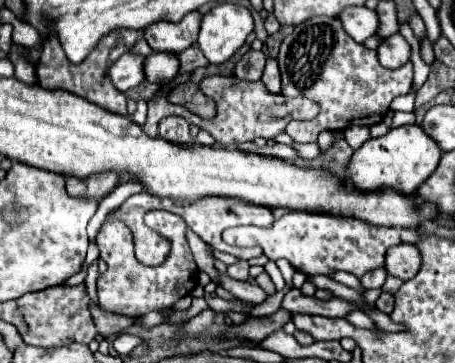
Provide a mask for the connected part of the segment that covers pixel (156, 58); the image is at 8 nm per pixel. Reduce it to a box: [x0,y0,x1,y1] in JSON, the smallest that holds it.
[144,52,180,84]

